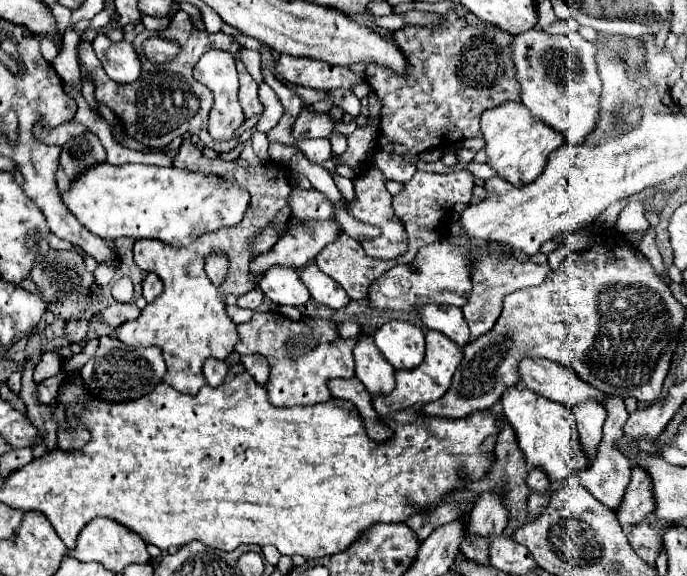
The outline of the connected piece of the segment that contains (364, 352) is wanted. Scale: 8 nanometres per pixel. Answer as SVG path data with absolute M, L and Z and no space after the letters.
M362 335L358 345L354 347L356 359L356 377L364 383L372 397L388 395L394 389L394 369L380 355L372 337Z

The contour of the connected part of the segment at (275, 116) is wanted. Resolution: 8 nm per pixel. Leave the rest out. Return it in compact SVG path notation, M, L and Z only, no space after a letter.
M266 83L260 85L260 101L264 103L264 115L256 123L255 131L268 132L274 125L277 125L283 115L284 109L280 105L276 93L272 91L272 87L268 87Z

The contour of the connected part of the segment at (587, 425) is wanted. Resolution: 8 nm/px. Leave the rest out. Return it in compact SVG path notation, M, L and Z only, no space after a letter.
M586 401L572 407L572 413L576 417L580 443L594 460L594 451L602 439L602 425L606 419L606 411L598 401Z

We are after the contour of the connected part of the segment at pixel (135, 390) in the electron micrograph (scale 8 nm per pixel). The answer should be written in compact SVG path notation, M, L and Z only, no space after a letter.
M100 337L96 355L92 355L80 371L86 389L90 389L94 397L100 397L106 401L138 399L142 395L150 393L162 381L164 373L166 373L166 363L164 363L160 349L128 347L122 341L112 339L112 337Z

